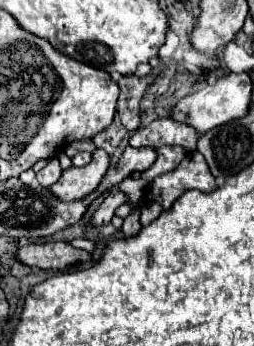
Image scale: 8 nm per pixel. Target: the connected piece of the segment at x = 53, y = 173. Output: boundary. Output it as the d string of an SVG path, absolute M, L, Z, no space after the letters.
M54 157L54 159L50 159L50 161L46 163L46 167L36 175L36 179L38 179L40 185L50 187L50 185L54 185L54 183L60 179L60 175L62 175L62 167L60 167L60 163L58 163L58 157Z

